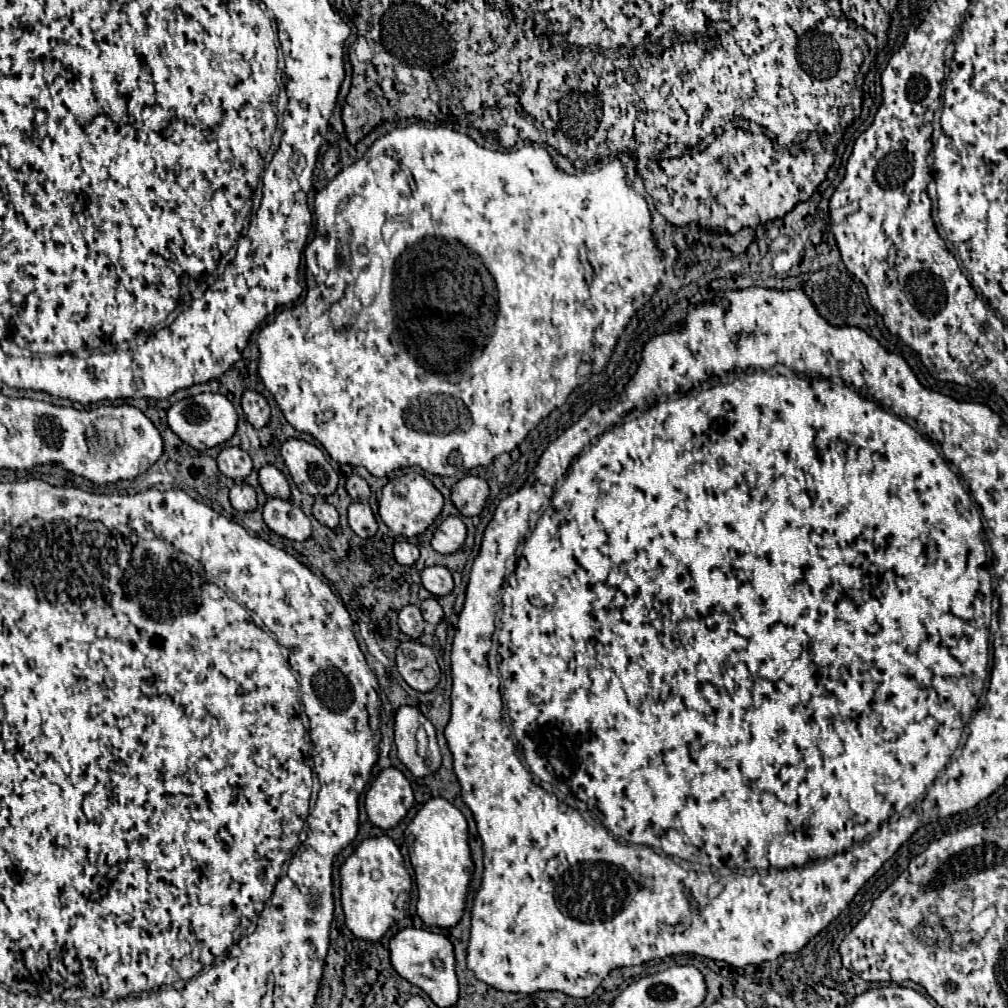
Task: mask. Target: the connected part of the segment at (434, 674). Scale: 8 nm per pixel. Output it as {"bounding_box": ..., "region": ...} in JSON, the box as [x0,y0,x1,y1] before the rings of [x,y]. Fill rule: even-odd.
{"bounding_box":[396,641,440,691],"region":[[[404,641],[396,649],[396,667],[402,679],[416,691],[430,691],[440,681],[436,655],[428,645],[418,641]]]}

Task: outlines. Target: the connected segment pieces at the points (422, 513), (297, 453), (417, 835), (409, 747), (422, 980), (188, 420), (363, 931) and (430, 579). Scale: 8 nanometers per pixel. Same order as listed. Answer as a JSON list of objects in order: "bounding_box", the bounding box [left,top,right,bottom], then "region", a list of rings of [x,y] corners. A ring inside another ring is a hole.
[{"bounding_box":[378,471,444,537],"region":[[[410,471],[410,473],[402,473],[390,479],[382,487],[382,495],[378,499],[378,515],[394,533],[404,535],[404,537],[414,537],[414,535],[424,533],[432,525],[432,521],[442,511],[442,505],[444,505],[444,499],[440,491],[420,473]]]},{"bounding_box":[280,439,338,497],"region":[[[286,439],[280,455],[296,487],[312,497],[326,497],[338,485],[338,473],[330,467],[324,453],[302,439]]]},{"bounding_box":[404,797,474,927],"region":[[[434,797],[418,809],[404,835],[418,885],[418,917],[428,927],[454,927],[462,917],[468,881],[474,871],[464,815],[446,799]]]},{"bounding_box":[394,705,440,777],"region":[[[404,705],[396,711],[396,731],[394,741],[398,747],[398,759],[412,771],[414,777],[424,777],[440,767],[440,751],[436,745],[436,731],[432,723],[410,705]],[[418,725],[424,725],[428,733],[428,761],[416,753],[416,731]]]},{"bounding_box":[390,927,458,1007],"region":[[[404,927],[390,939],[390,961],[396,973],[418,985],[438,1007],[452,1007],[458,1001],[458,979],[454,971],[454,947],[440,935],[426,929]]]},{"bounding_box":[168,393,238,451],"region":[[[200,393],[200,395],[194,395],[194,397],[186,397],[186,399],[174,403],[168,409],[170,429],[186,445],[192,445],[198,451],[210,449],[210,447],[214,447],[218,443],[228,441],[236,431],[236,423],[238,423],[238,415],[236,415],[234,405],[220,393]]]},{"bounding_box":[340,835,410,939],"region":[[[388,835],[364,839],[340,867],[342,909],[346,915],[346,925],[358,939],[382,939],[386,929],[406,915],[406,905],[400,903],[400,893],[406,891],[410,891],[410,877],[400,849]]]},{"bounding_box":[420,565,454,597],"region":[[[440,565],[426,567],[420,577],[422,577],[422,585],[436,597],[438,595],[448,595],[454,587],[450,571],[446,567],[440,567]]]}]

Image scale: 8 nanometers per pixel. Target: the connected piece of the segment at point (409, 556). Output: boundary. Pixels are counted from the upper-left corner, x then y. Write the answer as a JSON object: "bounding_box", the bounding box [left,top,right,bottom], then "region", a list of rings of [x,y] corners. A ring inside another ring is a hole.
{"bounding_box":[392,541,418,565],"region":[[[408,541],[394,543],[392,553],[394,553],[396,563],[402,563],[402,565],[412,565],[418,559],[418,547],[412,545],[412,543],[408,543]]]}

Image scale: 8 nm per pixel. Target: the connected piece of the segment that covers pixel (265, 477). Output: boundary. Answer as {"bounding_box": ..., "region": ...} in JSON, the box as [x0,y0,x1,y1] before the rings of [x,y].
{"bounding_box":[258,463,290,499],"region":[[[270,463],[262,465],[258,471],[258,477],[260,477],[260,485],[266,495],[282,497],[282,499],[290,497],[290,485],[288,485],[284,473],[280,469],[276,469],[274,465],[270,465]]]}

